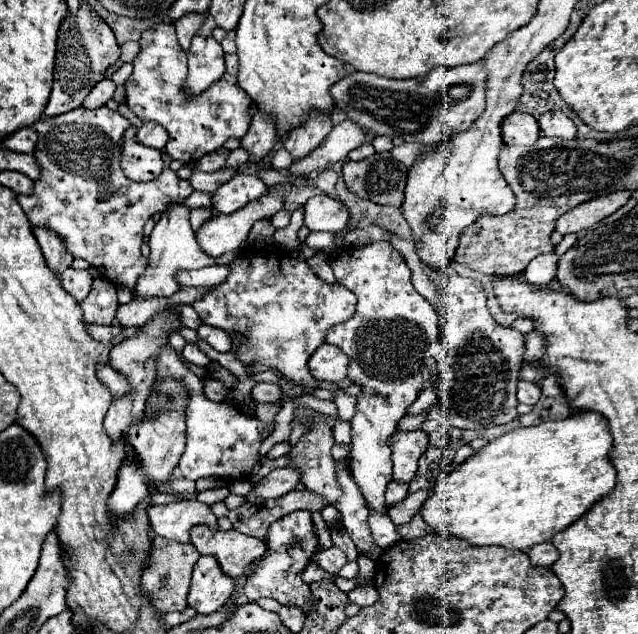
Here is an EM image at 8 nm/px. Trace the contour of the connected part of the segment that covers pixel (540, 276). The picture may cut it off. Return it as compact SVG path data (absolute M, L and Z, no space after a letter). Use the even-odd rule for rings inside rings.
M554 251L538 255L536 259L532 259L524 271L524 277L530 283L536 285L546 285L556 277L556 265L558 265L558 255Z

